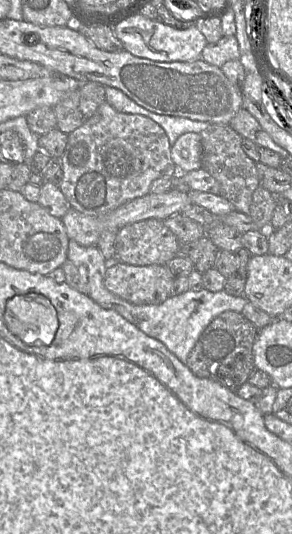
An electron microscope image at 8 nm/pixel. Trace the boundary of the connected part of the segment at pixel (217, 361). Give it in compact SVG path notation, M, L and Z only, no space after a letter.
M230 310L222 312L200 334L185 364L196 376L212 379L234 392L258 370L253 356L258 332L259 329L242 313Z

